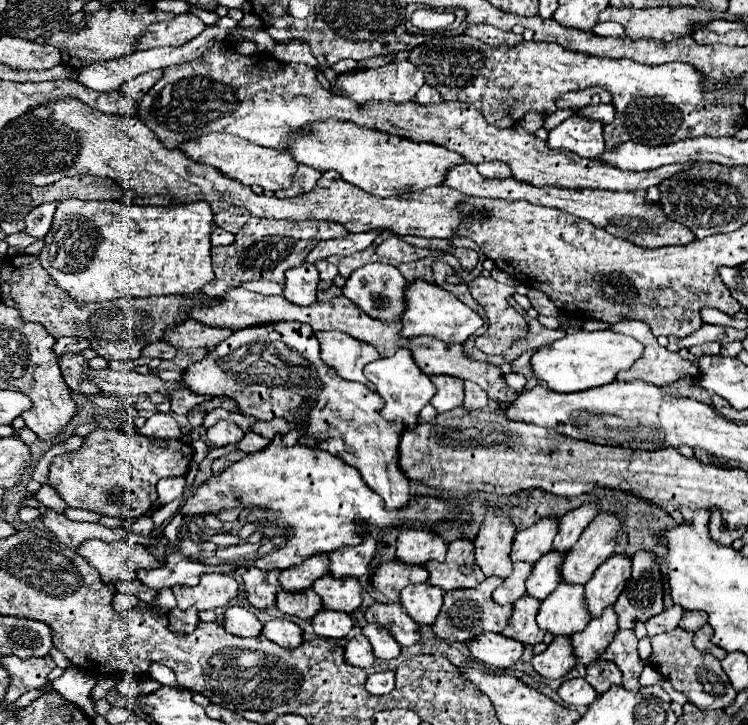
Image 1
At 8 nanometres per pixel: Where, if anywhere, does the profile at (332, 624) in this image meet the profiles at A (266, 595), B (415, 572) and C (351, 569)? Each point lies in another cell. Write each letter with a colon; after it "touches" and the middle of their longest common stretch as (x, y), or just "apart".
A: apart
B: apart
C: apart

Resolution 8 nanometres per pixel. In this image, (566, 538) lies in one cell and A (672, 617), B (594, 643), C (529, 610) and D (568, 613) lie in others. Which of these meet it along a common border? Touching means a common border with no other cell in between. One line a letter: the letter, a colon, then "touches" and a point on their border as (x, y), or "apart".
A: apart
B: apart
C: apart
D: apart

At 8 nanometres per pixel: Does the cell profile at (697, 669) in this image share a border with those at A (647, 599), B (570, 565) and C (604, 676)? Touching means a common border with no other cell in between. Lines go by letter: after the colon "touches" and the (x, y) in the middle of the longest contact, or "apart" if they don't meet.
A: apart
B: apart
C: apart

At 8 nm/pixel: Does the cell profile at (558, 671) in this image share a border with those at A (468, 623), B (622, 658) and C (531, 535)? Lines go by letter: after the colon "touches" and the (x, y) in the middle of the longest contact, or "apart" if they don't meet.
A: apart
B: apart
C: apart

